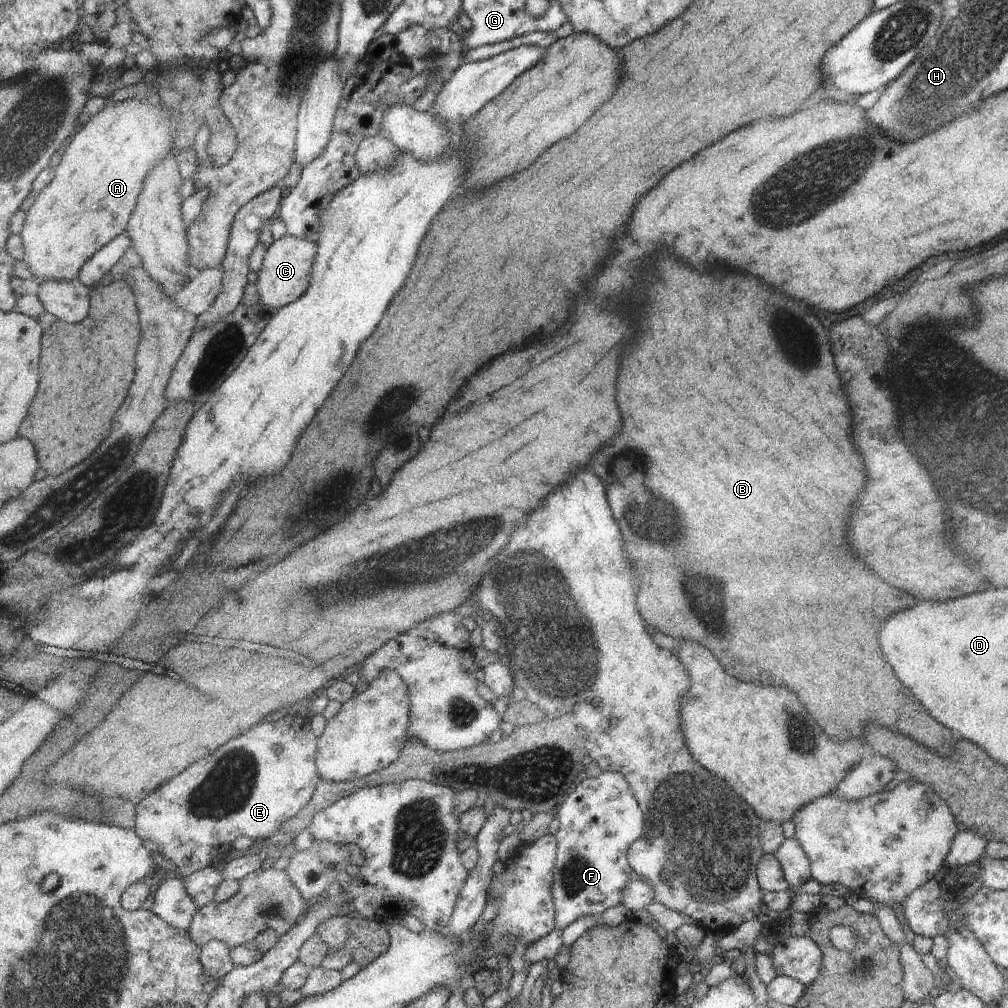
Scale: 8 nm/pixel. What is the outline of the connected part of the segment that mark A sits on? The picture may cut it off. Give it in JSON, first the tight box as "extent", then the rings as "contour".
{"extent":[19,97,175,280],"contour":[[[113,97],[106,102],[109,104],[99,114],[71,136],[55,180],[26,212],[19,235],[25,248],[25,265],[38,280],[77,280],[89,258],[128,230],[147,173],[171,151],[175,132],[167,125],[171,119],[163,111],[164,102],[145,98],[115,104]]]}

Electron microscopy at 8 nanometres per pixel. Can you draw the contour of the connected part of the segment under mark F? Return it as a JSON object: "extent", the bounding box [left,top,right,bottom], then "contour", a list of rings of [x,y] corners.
{"extent":[552,772,645,930],"contour":[[[603,772],[599,778],[587,778],[567,797],[565,804],[559,808],[557,819],[559,829],[556,832],[558,857],[554,868],[552,895],[556,906],[557,928],[565,930],[576,920],[586,916],[601,916],[611,907],[621,905],[627,885],[631,883],[633,867],[628,854],[631,845],[638,841],[645,832],[645,816],[634,790],[631,790],[624,774],[620,772]]]}

